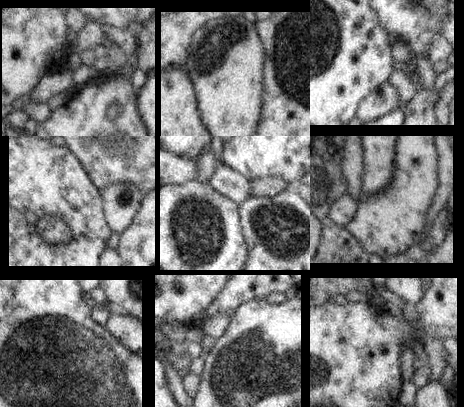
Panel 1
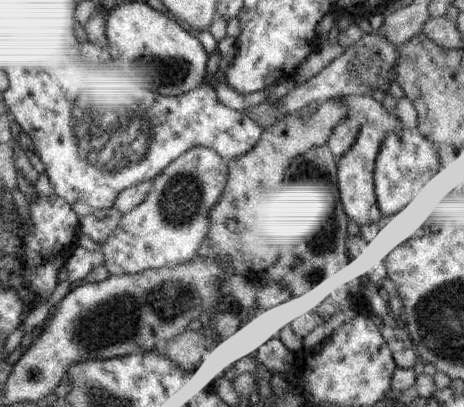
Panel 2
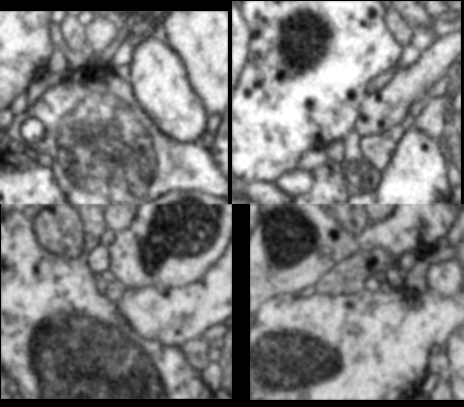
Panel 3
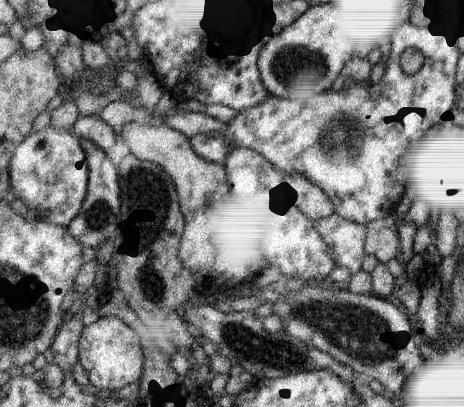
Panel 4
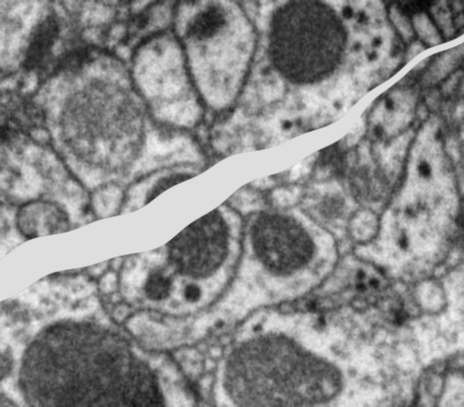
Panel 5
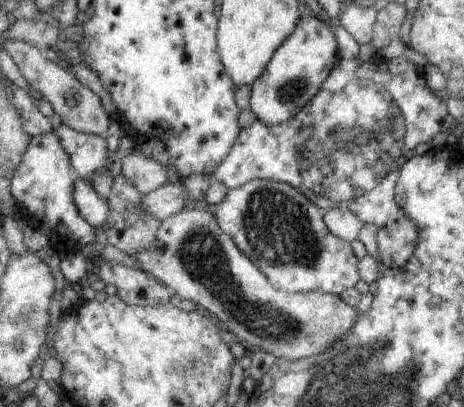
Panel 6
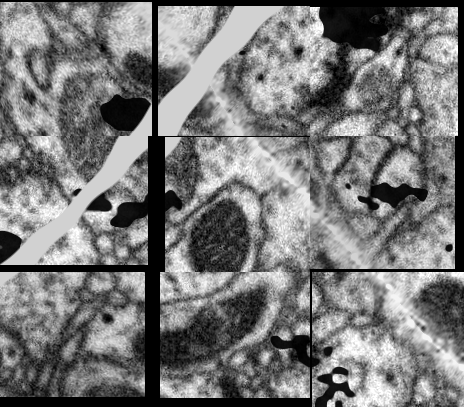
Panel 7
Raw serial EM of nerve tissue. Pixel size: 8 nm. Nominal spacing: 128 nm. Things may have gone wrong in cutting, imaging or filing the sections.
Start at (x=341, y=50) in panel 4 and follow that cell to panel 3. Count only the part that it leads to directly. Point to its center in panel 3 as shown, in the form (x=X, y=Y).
(x=158, y=78)

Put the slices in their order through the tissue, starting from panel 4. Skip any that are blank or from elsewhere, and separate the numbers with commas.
4, 2, 7, 6, 3, 5, 1

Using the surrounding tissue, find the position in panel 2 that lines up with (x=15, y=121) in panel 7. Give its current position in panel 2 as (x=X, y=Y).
(x=13, y=114)

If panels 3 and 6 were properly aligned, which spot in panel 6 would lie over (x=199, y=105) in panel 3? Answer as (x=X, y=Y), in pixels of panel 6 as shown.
(x=259, y=95)

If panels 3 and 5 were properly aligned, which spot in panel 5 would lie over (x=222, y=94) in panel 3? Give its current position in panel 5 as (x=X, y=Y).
(x=223, y=77)

